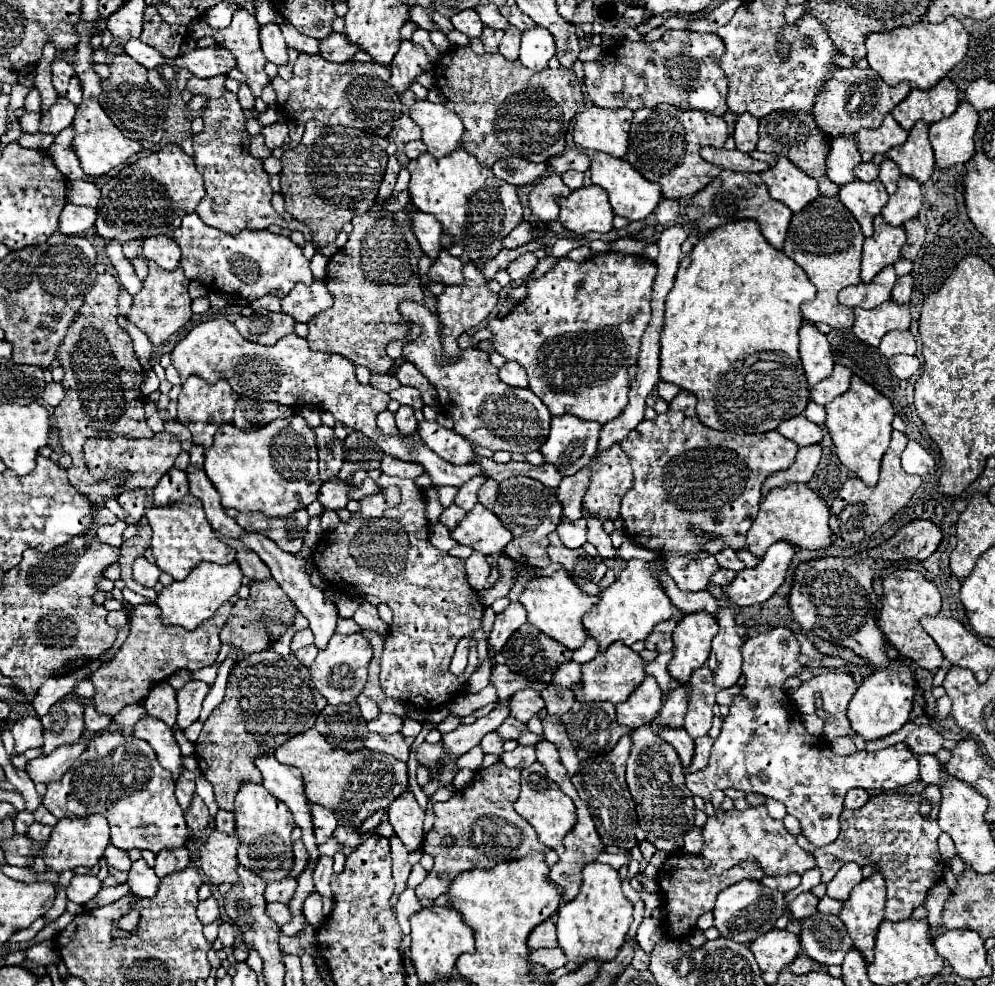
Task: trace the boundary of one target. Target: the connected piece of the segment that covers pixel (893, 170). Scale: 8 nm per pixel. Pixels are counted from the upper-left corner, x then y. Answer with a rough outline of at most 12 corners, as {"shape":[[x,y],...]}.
{"shape":[[892,159],[880,165],[880,181],[892,195],[900,177],[898,165]]}

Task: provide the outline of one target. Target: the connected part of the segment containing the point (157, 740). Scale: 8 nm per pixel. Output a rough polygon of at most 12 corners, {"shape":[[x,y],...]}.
{"shape":[[156,717],[134,725],[134,735],[150,743],[160,765],[178,781],[182,753],[172,729]]}

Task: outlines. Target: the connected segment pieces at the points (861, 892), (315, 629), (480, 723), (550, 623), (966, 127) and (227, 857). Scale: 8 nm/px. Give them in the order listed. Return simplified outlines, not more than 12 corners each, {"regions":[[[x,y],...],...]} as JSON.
{"regions":[[[880,873],[854,887],[840,911],[854,947],[874,959],[884,921]],[[262,533],[240,541],[270,567],[310,621],[322,651],[336,633],[336,605],[310,583],[310,559],[286,553]],[[508,701],[472,725],[460,725],[442,737],[452,761],[470,751],[510,715]],[[558,569],[518,601],[566,649],[588,639],[582,617],[598,603]],[[960,103],[930,125],[940,169],[974,155],[978,113]],[[214,831],[198,853],[212,885],[238,881],[236,835]]]}

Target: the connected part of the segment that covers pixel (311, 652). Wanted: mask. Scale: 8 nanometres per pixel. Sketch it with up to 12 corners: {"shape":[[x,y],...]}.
{"shape":[[314,645],[302,647],[296,653],[296,659],[310,667],[316,659],[318,649]]}

